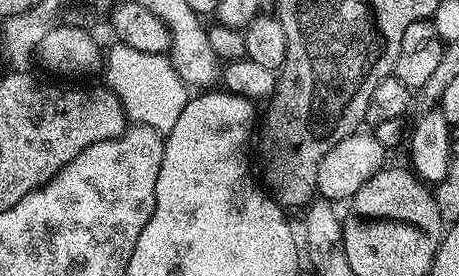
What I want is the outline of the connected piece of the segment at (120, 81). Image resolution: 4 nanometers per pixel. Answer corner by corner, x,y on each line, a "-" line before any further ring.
114,44
105,55
105,83
112,89
124,108
125,117
139,127
154,128
156,132
167,134
178,122
178,117
188,104
190,92
165,55
148,55
133,47

